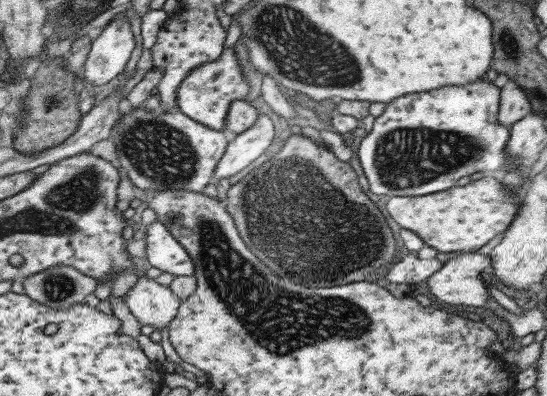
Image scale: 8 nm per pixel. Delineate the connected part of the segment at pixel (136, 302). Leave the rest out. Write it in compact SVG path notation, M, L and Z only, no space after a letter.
M137 278L123 301L140 325L150 325L154 331L167 327L181 302L168 286L150 278Z

